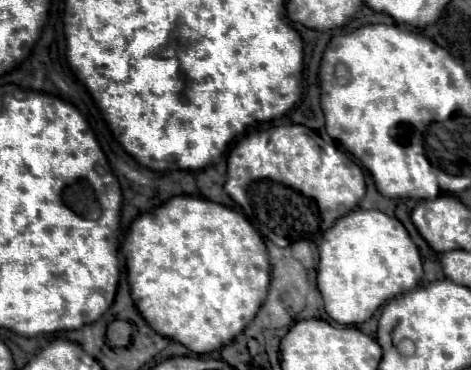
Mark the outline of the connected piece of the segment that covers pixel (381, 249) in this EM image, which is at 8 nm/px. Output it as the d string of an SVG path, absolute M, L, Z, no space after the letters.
M362 208L338 218L336 224L324 232L316 272L324 310L342 326L366 322L380 304L400 292L416 288L424 274L420 252L402 222L380 210Z

